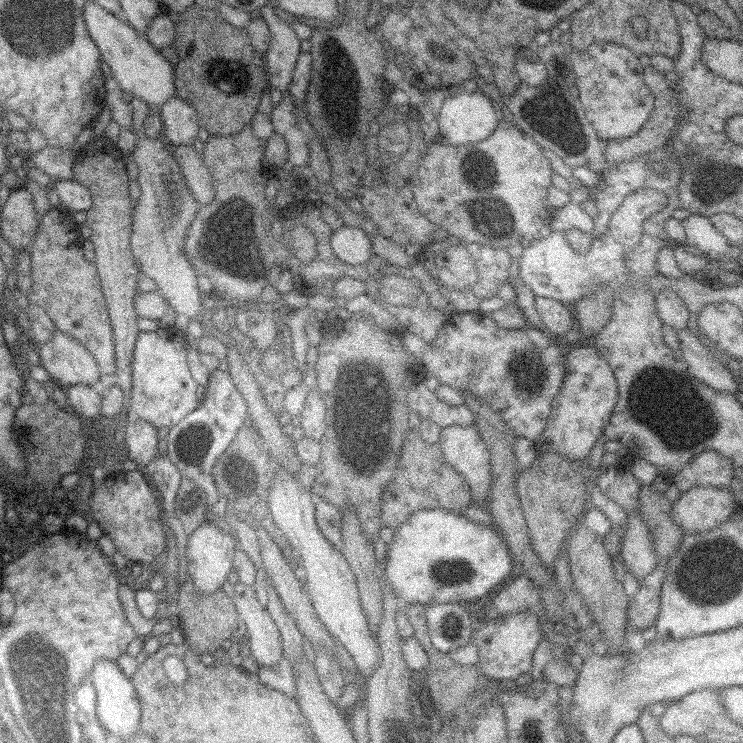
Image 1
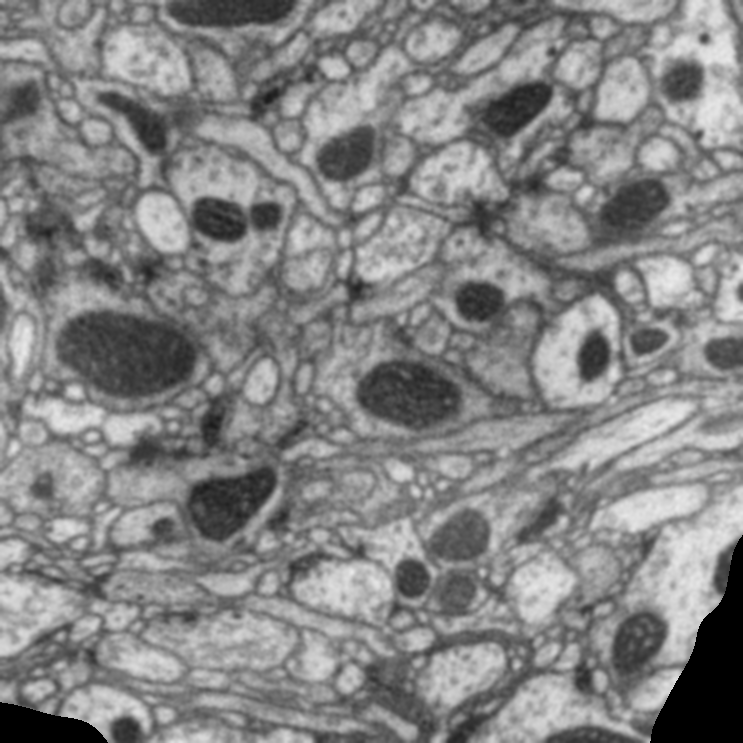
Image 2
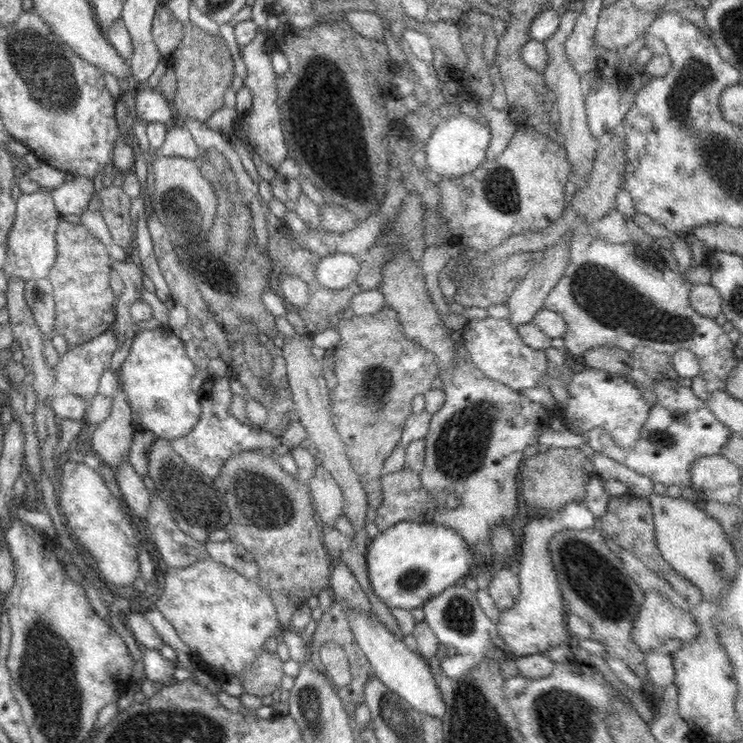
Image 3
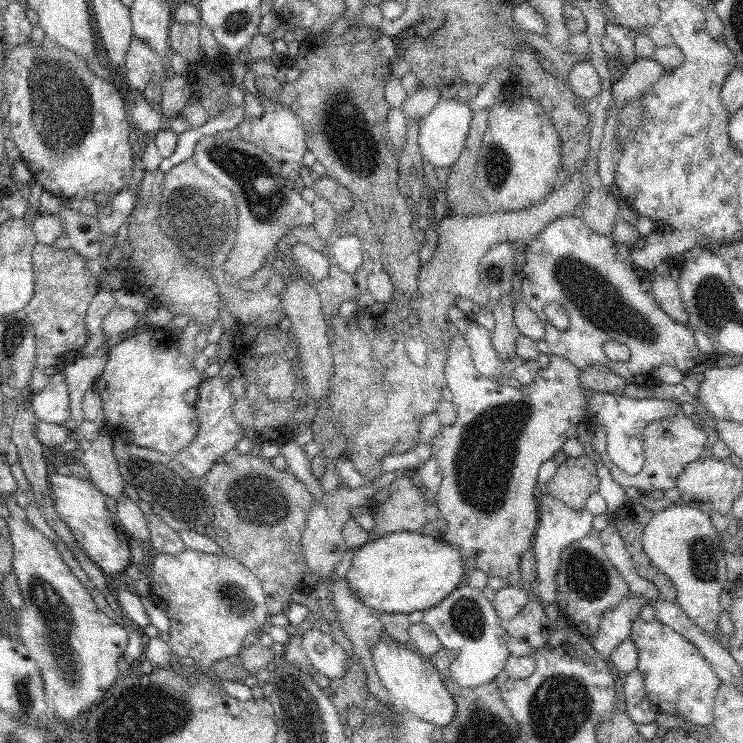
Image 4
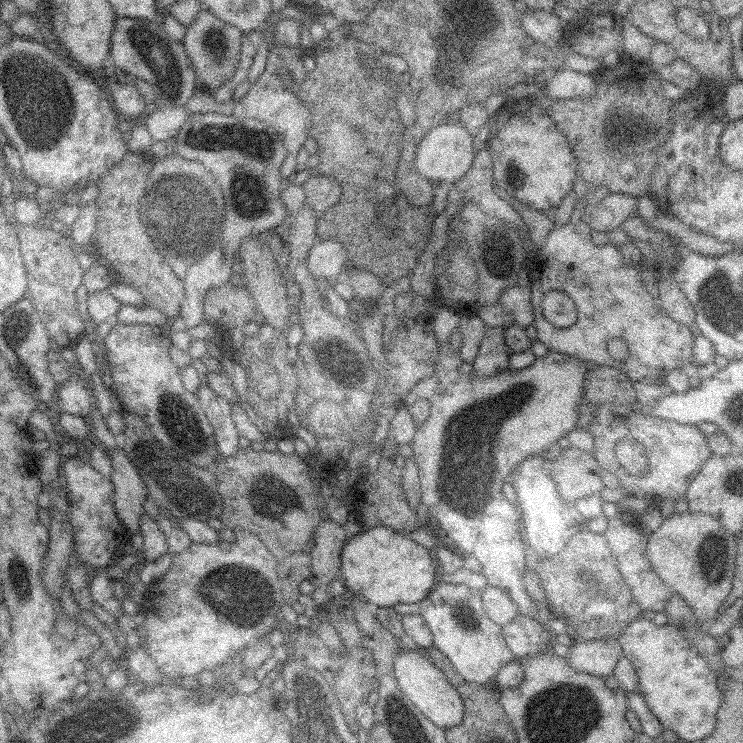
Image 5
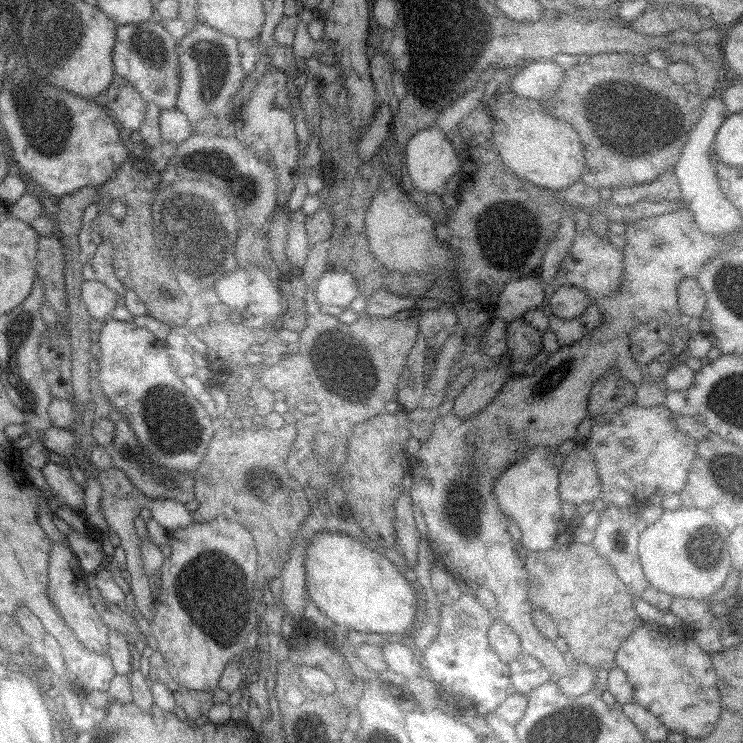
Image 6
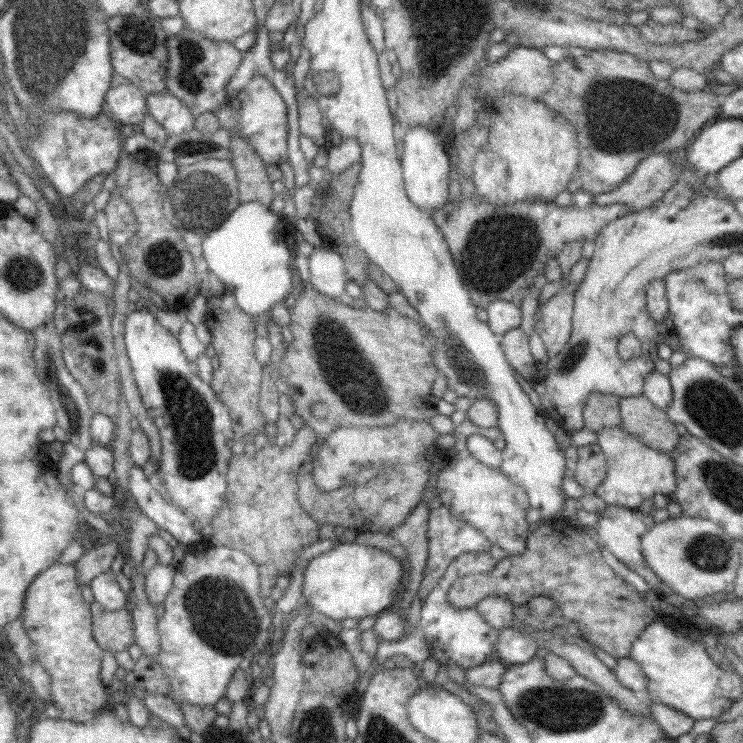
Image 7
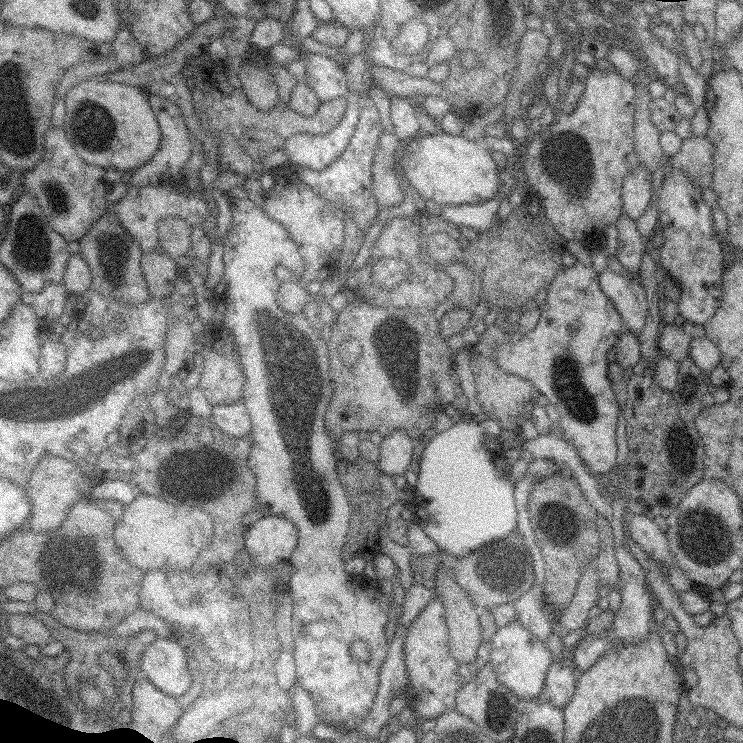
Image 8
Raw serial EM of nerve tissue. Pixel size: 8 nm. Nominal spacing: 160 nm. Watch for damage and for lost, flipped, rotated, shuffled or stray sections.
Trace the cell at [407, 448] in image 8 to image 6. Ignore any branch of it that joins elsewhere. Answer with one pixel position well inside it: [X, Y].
[337, 290]

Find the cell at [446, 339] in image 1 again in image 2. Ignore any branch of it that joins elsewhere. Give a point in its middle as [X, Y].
[408, 238]

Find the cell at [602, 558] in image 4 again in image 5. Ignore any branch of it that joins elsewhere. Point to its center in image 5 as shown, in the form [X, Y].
[583, 589]

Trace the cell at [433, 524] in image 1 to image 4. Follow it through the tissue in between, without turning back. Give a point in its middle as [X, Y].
[396, 572]

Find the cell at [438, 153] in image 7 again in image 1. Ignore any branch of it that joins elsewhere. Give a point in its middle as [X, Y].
[465, 118]

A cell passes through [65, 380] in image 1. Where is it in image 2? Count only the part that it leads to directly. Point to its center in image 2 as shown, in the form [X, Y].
[318, 661]

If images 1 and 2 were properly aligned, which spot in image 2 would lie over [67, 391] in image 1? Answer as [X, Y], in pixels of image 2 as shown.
[330, 689]

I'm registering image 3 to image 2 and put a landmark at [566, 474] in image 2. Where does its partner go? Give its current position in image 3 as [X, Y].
[330, 592]

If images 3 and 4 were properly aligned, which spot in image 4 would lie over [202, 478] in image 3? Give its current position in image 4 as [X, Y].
[188, 482]

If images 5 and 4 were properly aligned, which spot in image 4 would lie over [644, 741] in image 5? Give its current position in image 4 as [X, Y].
[640, 729]

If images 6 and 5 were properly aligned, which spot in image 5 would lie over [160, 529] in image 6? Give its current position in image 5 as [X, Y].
[171, 536]

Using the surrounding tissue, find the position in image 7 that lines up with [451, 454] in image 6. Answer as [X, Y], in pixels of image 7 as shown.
[478, 440]

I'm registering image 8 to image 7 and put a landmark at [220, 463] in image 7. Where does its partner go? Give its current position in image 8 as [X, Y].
[545, 323]

